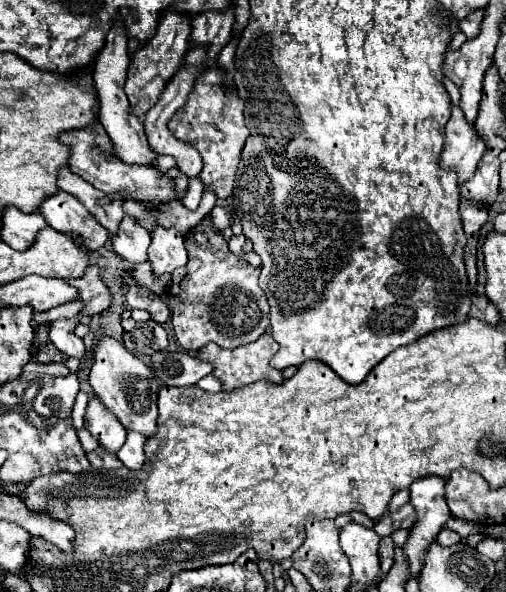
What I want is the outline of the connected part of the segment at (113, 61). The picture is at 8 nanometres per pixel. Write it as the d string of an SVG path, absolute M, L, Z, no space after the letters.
M115 24L105 40L105 46L101 48L101 52L95 58L95 66L93 66L93 82L97 88L97 96L99 96L99 120L105 128L105 132L109 134L115 154L121 162L125 164L153 164L157 160L157 152L153 152L153 148L149 148L143 124L137 116L131 114L131 106L129 100L123 92L123 84L125 84L125 74L127 74L127 64L129 64L129 56L127 56L127 36L125 36L125 28L121 28L121 24Z

